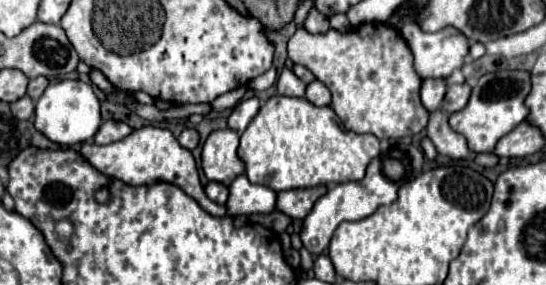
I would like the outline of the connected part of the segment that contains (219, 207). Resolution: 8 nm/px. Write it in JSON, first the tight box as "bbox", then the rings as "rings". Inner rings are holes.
{"bbox":[82,126,228,216],"rings":[[[144,126],[140,130],[134,130],[130,136],[126,136],[124,140],[100,146],[94,142],[86,142],[82,146],[82,156],[86,156],[86,160],[90,160],[90,164],[112,178],[118,178],[130,186],[142,186],[142,184],[154,184],[154,182],[170,182],[178,188],[182,188],[188,196],[192,196],[194,200],[198,200],[198,204],[210,212],[212,216],[228,216],[226,206],[224,204],[214,204],[202,184],[200,184],[200,176],[198,176],[198,168],[196,168],[196,160],[192,156],[190,150],[182,148],[178,144],[178,140],[174,138],[174,134],[166,128],[156,128],[156,126]]]}

